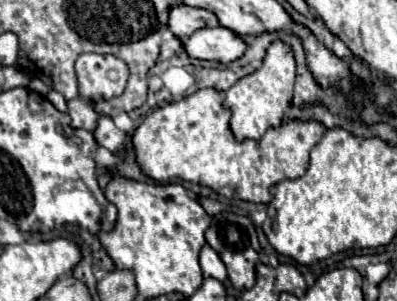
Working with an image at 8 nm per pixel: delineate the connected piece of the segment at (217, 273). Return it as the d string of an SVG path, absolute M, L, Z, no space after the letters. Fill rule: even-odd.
M208 245L202 247L202 253L200 253L200 267L202 267L202 275L204 279L208 277L214 277L218 281L224 281L226 279L226 267L224 267L224 261L216 255L216 251Z

